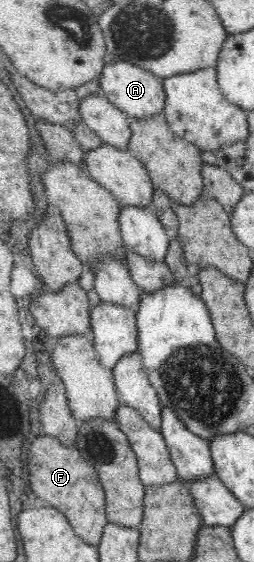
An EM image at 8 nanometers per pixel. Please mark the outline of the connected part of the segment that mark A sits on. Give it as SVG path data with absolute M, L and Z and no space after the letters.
M116 61L114 64L105 64L98 76L101 86L100 93L122 112L136 118L144 118L162 112L165 91L161 80L160 77L150 73L149 70L120 61Z

